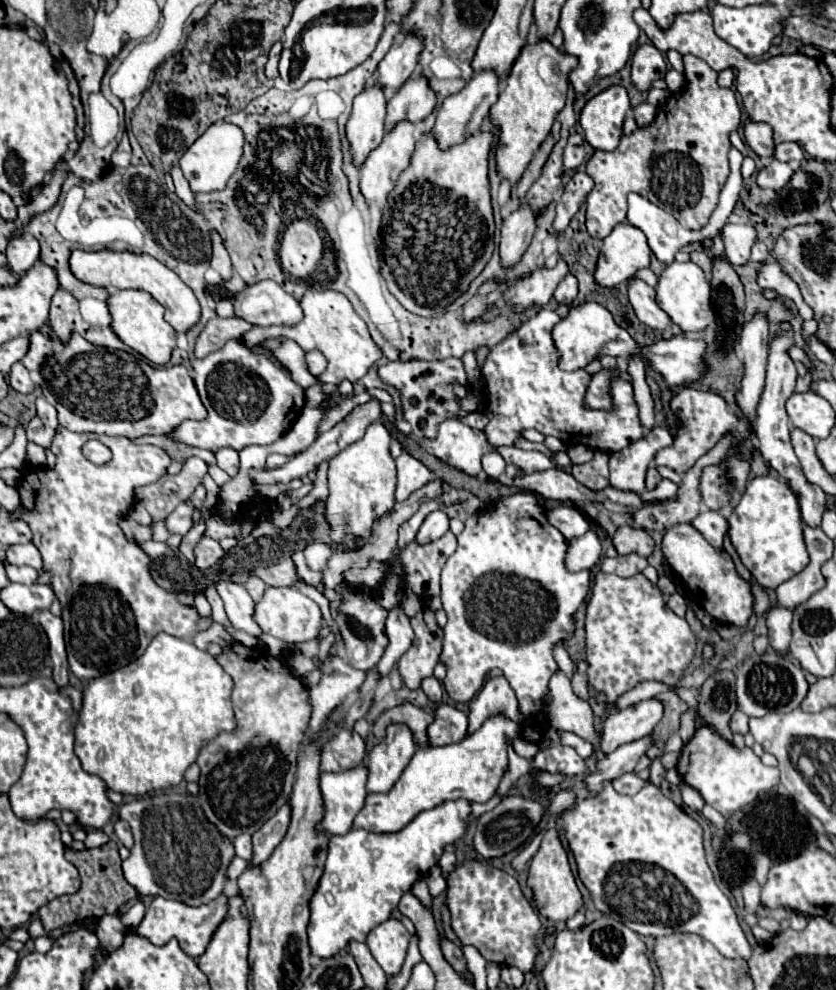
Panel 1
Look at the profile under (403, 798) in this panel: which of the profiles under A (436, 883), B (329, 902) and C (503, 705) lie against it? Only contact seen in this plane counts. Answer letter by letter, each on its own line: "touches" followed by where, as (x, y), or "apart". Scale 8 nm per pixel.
A: apart
B: touches (412, 818)
C: touches (492, 716)

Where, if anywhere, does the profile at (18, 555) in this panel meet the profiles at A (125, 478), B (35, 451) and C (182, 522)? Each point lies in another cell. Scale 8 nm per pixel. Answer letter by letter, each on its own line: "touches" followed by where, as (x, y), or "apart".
A: touches (39, 552)
B: apart
C: apart

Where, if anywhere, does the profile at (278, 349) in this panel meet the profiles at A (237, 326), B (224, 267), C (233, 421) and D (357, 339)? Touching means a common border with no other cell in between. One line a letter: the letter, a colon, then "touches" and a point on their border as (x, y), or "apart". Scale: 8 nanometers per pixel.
A: apart
B: apart
C: touches (285, 368)
D: touches (288, 339)

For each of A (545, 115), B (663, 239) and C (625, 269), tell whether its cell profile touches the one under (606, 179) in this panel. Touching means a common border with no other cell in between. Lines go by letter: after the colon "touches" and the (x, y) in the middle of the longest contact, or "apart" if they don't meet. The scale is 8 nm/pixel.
A: apart
B: touches (656, 205)
C: touches (613, 227)

